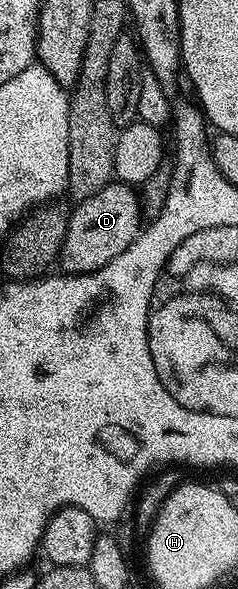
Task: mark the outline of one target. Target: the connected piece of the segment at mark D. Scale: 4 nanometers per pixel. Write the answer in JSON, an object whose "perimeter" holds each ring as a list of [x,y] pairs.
{"perimeter":[[[121,183],[105,185],[96,191],[96,195],[77,202],[73,207],[75,209],[68,213],[66,241],[62,245],[60,261],[61,272],[66,275],[94,273],[112,263],[120,251],[127,249],[137,239],[144,221],[139,194],[131,186]]]}

